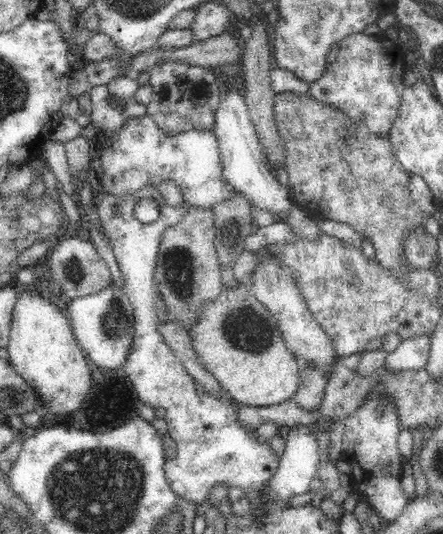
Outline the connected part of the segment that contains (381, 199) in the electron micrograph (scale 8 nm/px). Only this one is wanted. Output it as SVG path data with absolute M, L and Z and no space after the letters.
M276 93L274 99L274 117L277 131L285 147L285 165L290 184L289 197L309 216L316 216L354 226L361 239L368 237L374 245L376 260L388 270L408 266L403 259L401 241L416 226L423 225L422 211L412 200L410 190L410 172L406 171L392 151L387 135L377 136L364 124L355 122L341 109L319 102L309 93Z

